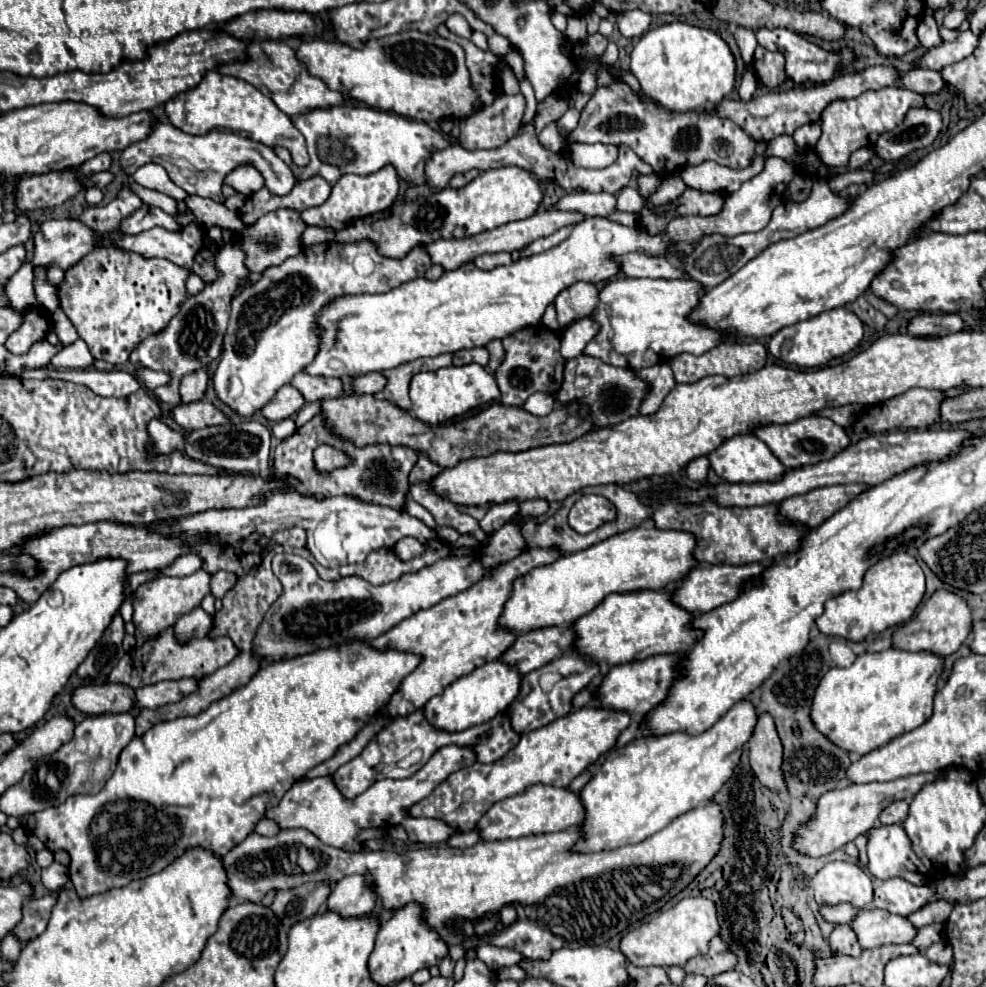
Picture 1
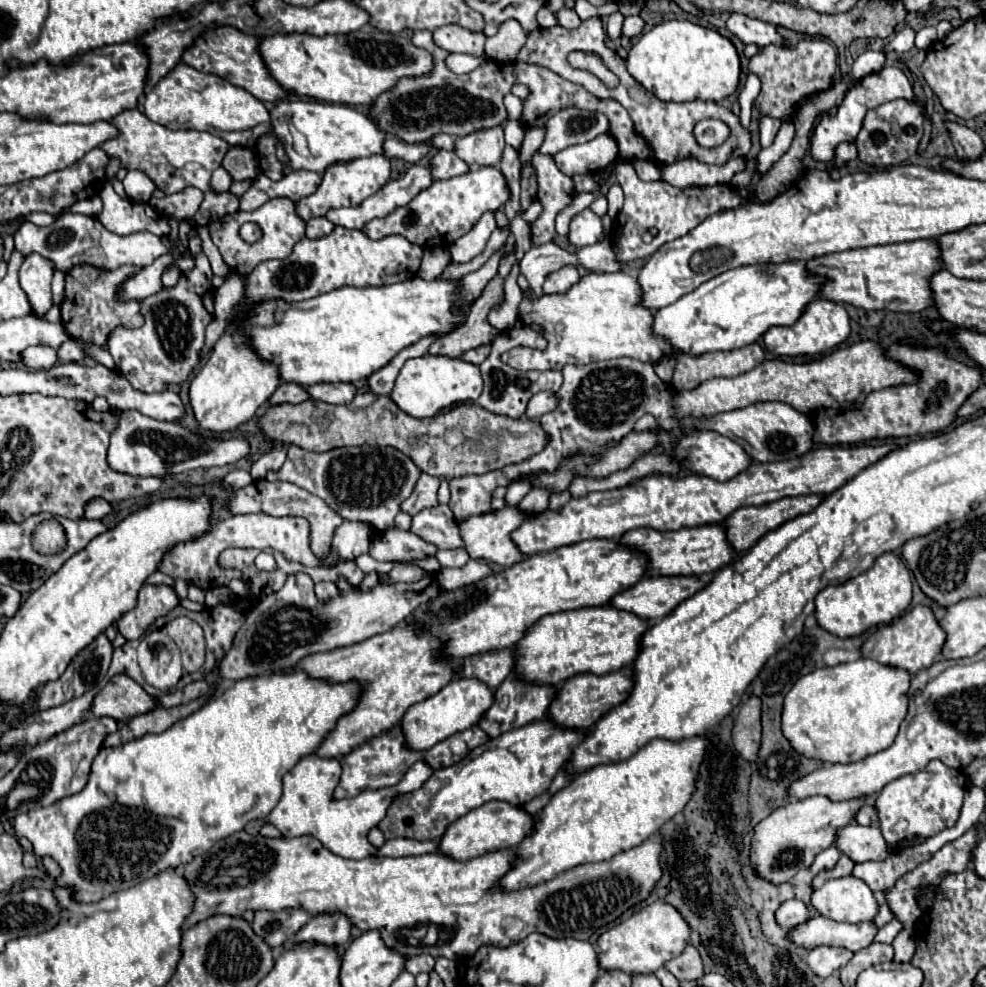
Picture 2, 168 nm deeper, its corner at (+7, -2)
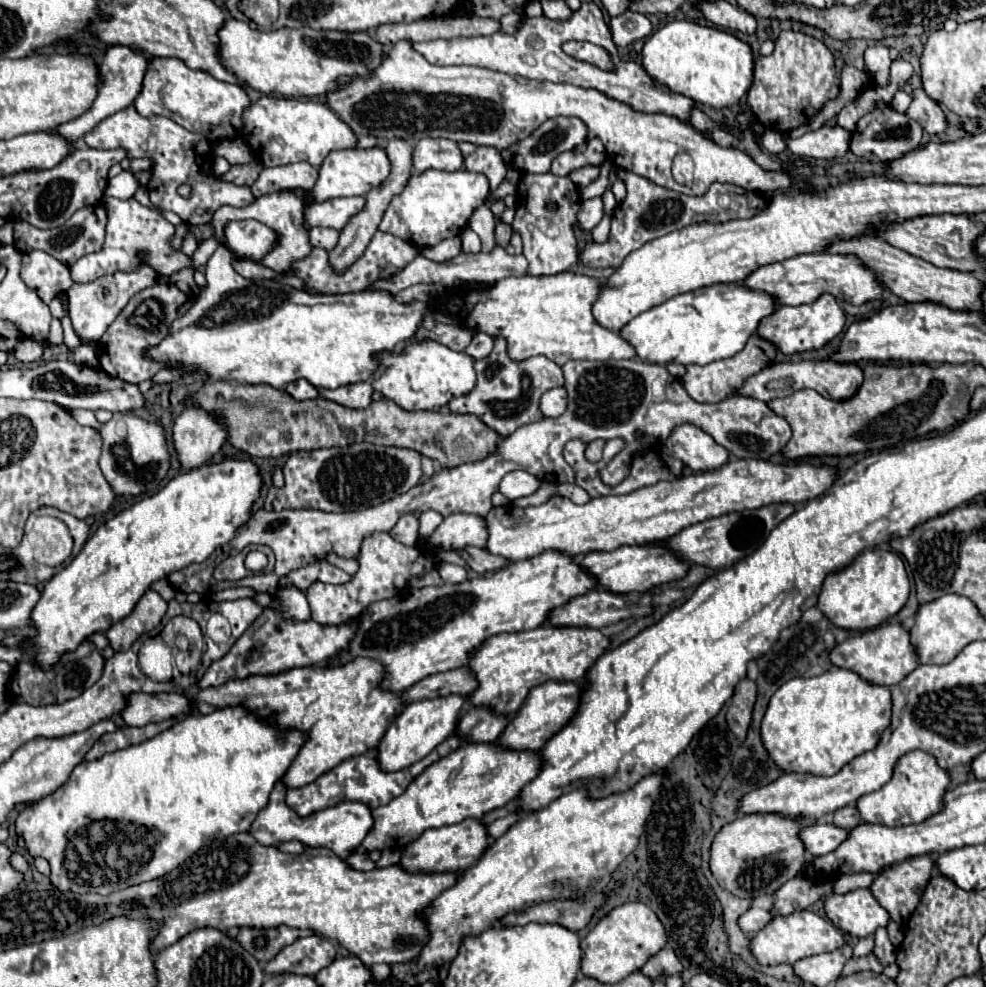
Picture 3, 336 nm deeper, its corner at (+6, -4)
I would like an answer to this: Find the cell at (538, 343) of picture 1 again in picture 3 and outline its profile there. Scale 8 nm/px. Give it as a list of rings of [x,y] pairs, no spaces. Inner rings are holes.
[[[500,336],[494,340],[494,350],[486,358],[474,362],[474,370],[476,370],[474,390],[470,394],[452,398],[446,406],[454,414],[472,414],[480,418],[488,428],[498,432],[498,436],[502,438],[510,436],[520,426],[542,420],[544,416],[540,412],[540,396],[546,390],[564,386],[562,368],[556,362],[548,360],[546,356],[534,356],[522,362],[514,362],[506,352],[506,340]]]

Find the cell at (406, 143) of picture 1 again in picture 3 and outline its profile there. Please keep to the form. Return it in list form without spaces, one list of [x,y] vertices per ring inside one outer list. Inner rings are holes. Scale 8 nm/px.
[[[262,96],[250,104],[246,114],[242,114],[242,122],[246,122],[248,144],[264,166],[280,166],[306,160],[318,168],[328,152],[356,146],[356,134],[350,130],[350,126],[318,100]]]

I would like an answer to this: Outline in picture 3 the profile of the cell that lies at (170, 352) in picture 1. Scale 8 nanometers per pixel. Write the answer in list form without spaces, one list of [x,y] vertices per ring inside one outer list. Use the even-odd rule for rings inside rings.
[[[154,284],[146,290],[140,290],[130,298],[130,302],[122,308],[118,318],[108,326],[104,336],[100,338],[100,344],[96,346],[100,366],[114,378],[122,378],[124,382],[138,384],[142,380],[150,380],[158,370],[164,366],[160,362],[150,362],[144,358],[142,350],[158,344],[170,330],[170,324],[180,318],[188,308],[192,306],[192,300],[182,294],[174,284]]]

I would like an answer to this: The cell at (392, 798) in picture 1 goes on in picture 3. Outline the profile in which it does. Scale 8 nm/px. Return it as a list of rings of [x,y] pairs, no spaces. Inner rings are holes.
[[[278,782],[274,786],[274,790],[270,792],[268,806],[258,812],[256,820],[250,826],[250,834],[258,842],[262,842],[262,846],[276,848],[282,842],[298,840],[304,846],[322,846],[322,848],[334,850],[334,854],[338,854],[338,858],[346,858],[360,846],[360,842],[366,838],[366,834],[372,826],[370,808],[364,806],[362,802],[340,802],[334,808],[326,808],[322,812],[314,812],[314,814],[302,818],[286,806],[284,798],[286,798],[286,786],[282,782]]]

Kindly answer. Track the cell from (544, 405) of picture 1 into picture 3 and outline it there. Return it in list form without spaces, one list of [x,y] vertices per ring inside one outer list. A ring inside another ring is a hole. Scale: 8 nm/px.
[[[552,388],[548,390],[544,396],[542,396],[542,402],[540,402],[540,410],[544,416],[552,418],[552,416],[560,416],[564,410],[566,410],[566,390],[564,388]]]

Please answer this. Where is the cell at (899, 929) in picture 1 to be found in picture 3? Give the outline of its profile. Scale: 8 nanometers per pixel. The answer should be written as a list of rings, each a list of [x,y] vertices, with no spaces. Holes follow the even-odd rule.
[[[800,910],[798,914],[788,914],[786,918],[774,916],[762,930],[758,930],[754,936],[750,936],[750,952],[762,966],[776,966],[776,964],[794,964],[800,958],[832,952],[834,948],[840,948],[846,944],[844,934],[832,926],[830,920],[810,912]]]

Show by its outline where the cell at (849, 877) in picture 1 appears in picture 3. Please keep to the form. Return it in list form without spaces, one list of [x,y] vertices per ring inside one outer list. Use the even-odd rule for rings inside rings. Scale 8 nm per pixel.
[[[858,888],[844,896],[832,894],[824,900],[824,910],[834,926],[856,938],[870,936],[876,928],[890,922],[890,914],[876,902],[868,888]]]

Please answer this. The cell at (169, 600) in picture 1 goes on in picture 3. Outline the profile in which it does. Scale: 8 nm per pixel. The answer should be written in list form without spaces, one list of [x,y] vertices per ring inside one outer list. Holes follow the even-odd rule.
[[[146,590],[146,594],[138,600],[134,610],[122,622],[112,624],[104,632],[104,636],[108,638],[114,652],[128,650],[140,634],[156,628],[164,618],[164,614],[166,614],[166,602],[160,598],[158,592]]]

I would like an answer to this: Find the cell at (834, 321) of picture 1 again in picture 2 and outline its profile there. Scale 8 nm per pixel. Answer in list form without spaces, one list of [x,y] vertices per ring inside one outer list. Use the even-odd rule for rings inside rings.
[[[813,300],[805,314],[793,324],[793,326],[773,326],[763,334],[765,350],[773,356],[789,356],[789,358],[801,358],[801,356],[819,356],[835,348],[837,344],[845,342],[851,332],[849,326],[849,314],[841,304],[829,302],[829,300]]]

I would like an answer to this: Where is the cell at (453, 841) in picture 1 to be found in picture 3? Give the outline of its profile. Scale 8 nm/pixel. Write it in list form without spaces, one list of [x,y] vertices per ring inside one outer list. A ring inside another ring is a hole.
[[[350,854],[344,862],[354,870],[372,870],[376,866],[366,854]]]

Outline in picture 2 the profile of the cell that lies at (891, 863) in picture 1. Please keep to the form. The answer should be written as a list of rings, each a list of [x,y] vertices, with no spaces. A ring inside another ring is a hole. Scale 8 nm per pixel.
[[[851,822],[849,826],[839,830],[835,844],[855,864],[863,864],[869,860],[885,860],[891,854],[889,848],[885,848],[887,842],[881,836],[879,826],[861,826]]]

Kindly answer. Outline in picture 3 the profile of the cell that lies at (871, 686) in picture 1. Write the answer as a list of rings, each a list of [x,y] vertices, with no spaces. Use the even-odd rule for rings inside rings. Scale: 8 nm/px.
[[[830,668],[822,676],[792,678],[790,682],[784,682],[768,702],[760,726],[762,744],[766,746],[770,760],[784,772],[834,776],[846,762],[878,744],[880,734],[890,726],[890,708],[890,690],[886,686],[872,686],[850,670]]]

